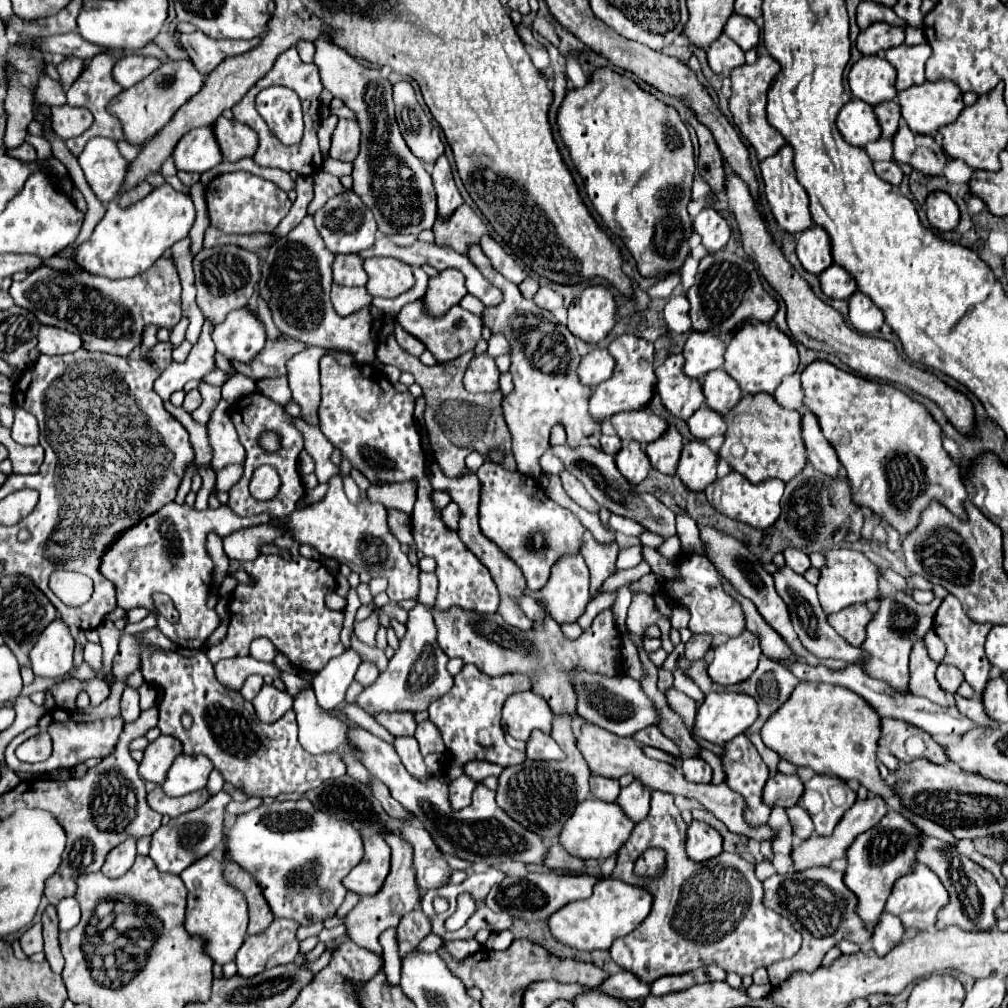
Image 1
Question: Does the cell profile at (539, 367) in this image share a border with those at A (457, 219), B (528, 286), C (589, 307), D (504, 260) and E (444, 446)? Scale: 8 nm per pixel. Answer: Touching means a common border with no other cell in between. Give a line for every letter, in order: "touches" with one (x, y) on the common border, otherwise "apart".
A: touches (470, 246)
B: touches (522, 294)
C: touches (571, 332)
D: touches (494, 268)
E: touches (510, 433)

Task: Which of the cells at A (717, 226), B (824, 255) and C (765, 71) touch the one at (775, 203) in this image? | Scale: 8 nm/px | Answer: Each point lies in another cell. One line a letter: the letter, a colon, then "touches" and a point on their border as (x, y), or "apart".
A: apart
B: touches (805, 230)
C: touches (774, 153)

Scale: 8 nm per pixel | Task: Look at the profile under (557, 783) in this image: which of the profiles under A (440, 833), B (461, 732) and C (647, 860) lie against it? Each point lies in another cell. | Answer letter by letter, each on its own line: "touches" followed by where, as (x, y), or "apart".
A: touches (516, 820)
B: touches (514, 764)
C: apart

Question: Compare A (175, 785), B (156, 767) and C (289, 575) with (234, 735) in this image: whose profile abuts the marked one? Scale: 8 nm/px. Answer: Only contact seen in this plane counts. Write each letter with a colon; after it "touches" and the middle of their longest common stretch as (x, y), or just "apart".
A: touches (202, 754)
B: touches (176, 738)
C: touches (208, 657)

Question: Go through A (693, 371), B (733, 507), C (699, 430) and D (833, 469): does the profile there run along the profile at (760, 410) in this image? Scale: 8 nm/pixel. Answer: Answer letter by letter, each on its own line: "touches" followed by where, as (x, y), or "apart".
A: apart
B: touches (760, 481)
C: touches (726, 424)
D: touches (803, 439)

